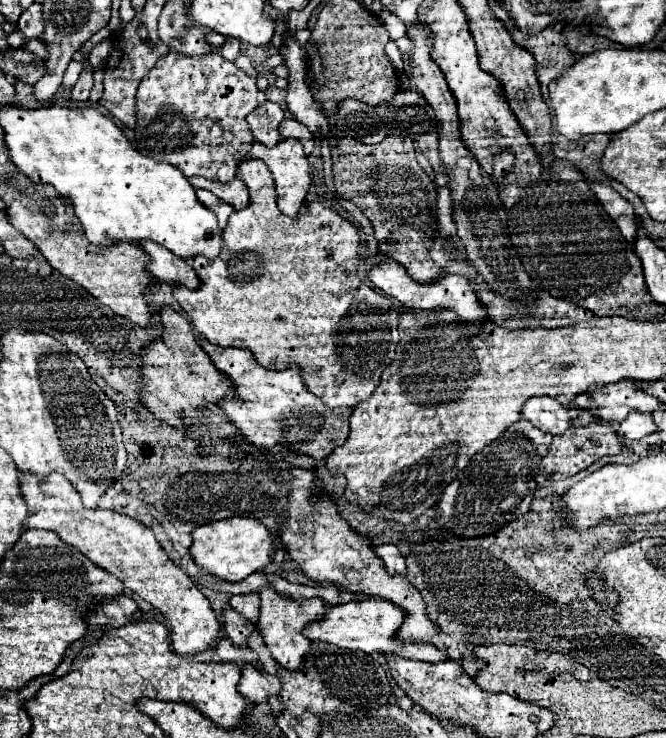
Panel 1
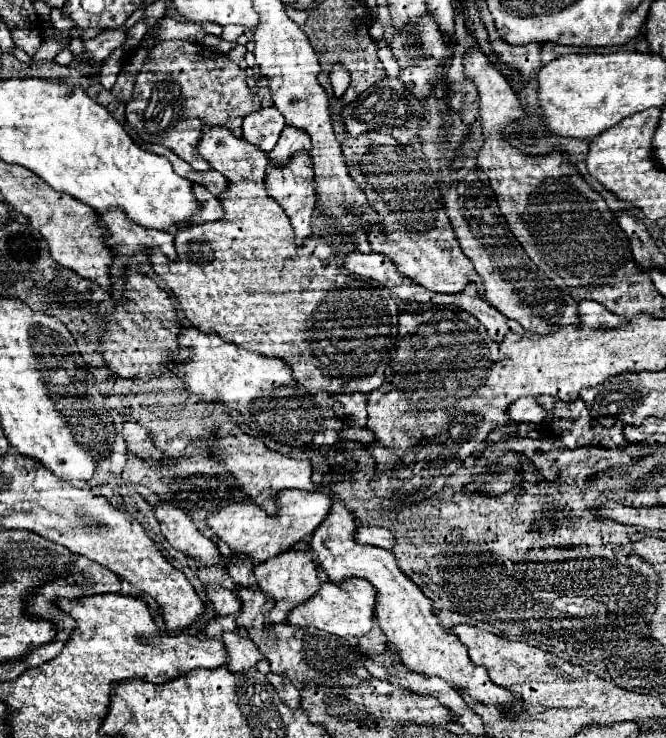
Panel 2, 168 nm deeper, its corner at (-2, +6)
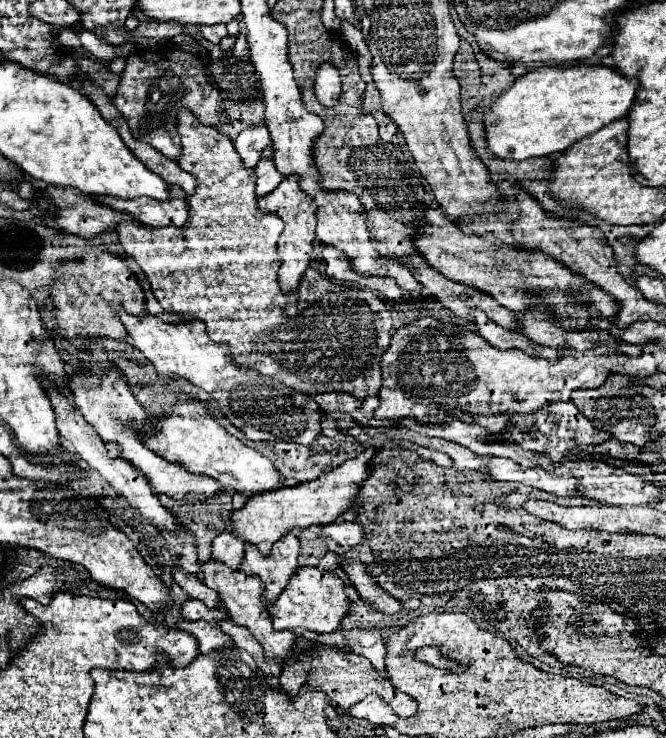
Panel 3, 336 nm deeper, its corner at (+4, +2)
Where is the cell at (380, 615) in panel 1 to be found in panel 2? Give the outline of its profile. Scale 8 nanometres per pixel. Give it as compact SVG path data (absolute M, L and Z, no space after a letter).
M346 579L340 585L328 581L316 591L310 601L296 605L286 617L286 623L296 627L316 627L336 637L362 637L372 629L372 613L376 603L374 587L364 579Z

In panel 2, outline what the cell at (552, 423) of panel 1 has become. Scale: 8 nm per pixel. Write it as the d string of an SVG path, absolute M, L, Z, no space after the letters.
M522 397L508 405L508 415L512 423L544 423L550 413L544 411L534 397Z

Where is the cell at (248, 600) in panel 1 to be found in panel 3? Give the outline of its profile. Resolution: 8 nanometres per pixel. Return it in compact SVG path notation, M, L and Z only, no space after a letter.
M224 531L212 541L212 557L232 569L240 569L240 561L244 559L244 543L230 531Z

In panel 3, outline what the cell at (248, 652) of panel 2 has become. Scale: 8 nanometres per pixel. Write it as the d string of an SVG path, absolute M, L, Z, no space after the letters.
M182 619L182 621L178 621L178 627L198 639L200 653L204 653L204 655L210 651L216 651L216 649L224 649L224 647L232 649L234 647L234 641L218 625L208 625L204 621L188 623L186 619Z

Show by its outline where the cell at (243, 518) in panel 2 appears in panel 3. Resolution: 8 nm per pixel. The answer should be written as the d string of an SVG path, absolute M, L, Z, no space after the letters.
M368 447L358 457L348 459L340 467L326 471L318 479L306 481L298 487L284 487L284 489L252 495L242 509L230 513L228 523L232 527L232 533L238 539L258 547L258 551L268 557L272 553L272 545L284 535L294 533L298 529L306 529L310 525L332 523L340 513L344 513L350 507L352 497L356 495L362 481L368 477L368 463L372 461L374 451L376 451L374 447Z

